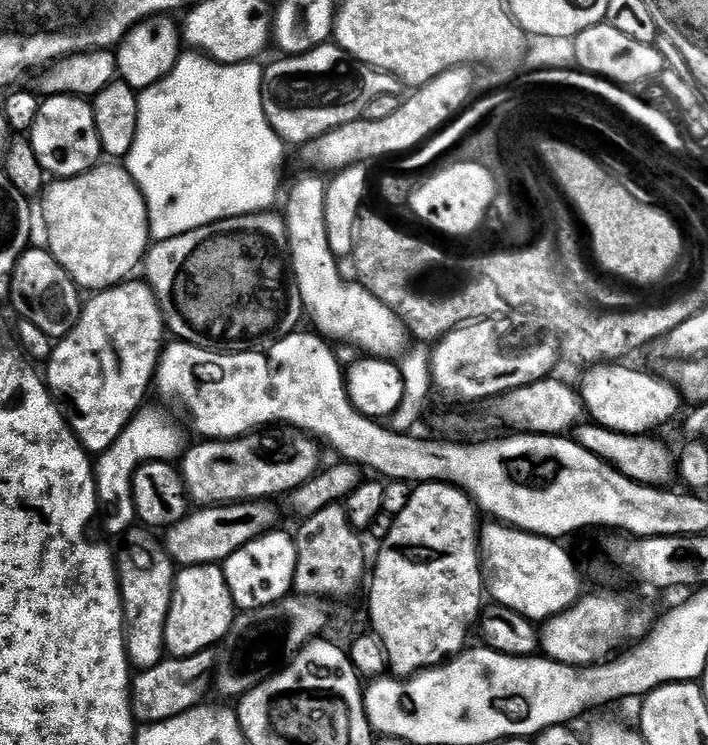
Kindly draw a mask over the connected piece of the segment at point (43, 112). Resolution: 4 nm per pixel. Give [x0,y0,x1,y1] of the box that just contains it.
[30,95,104,178]

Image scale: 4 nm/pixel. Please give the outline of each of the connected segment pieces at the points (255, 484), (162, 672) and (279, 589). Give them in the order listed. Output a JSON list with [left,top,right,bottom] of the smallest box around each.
[[182,430,321,506],[131,651,218,725],[222,530,296,612]]

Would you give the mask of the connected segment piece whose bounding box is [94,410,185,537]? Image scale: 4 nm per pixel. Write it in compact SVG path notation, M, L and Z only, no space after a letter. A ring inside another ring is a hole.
M147 410L133 416L126 426L126 430L116 440L114 446L99 453L97 462L94 464L96 474L96 486L94 495L99 507L108 515L108 532L112 536L123 537L133 531L138 517L134 498L132 497L132 479L134 474L143 464L149 464L155 460L172 462L181 455L185 447L180 432L164 416L151 416ZM177 455L177 456L176 456ZM176 456L176 457L175 457ZM133 523L133 524L132 524Z

